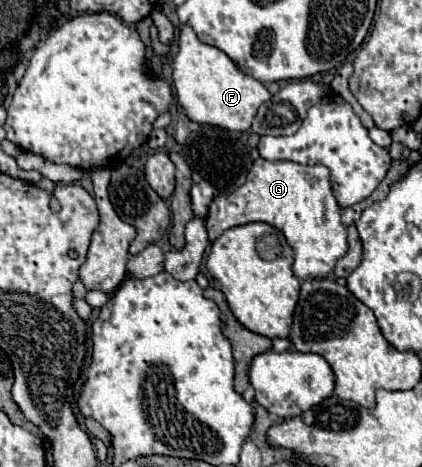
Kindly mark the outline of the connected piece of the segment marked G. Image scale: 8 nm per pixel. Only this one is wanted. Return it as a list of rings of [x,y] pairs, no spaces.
[[[258,159],[240,189],[218,195],[212,201],[204,221],[210,241],[218,239],[226,229],[244,223],[264,221],[278,227],[294,249],[294,275],[298,279],[328,277],[334,271],[336,261],[348,251],[346,227],[340,221],[340,205],[332,195],[330,169],[324,165]]]

